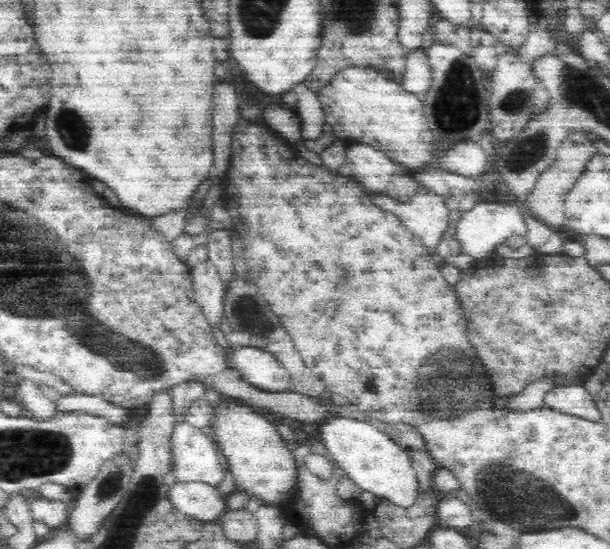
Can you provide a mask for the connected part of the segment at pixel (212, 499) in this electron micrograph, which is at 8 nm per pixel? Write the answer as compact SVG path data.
M170 480L166 497L181 516L203 523L217 522L229 506L223 496L223 488L208 483Z

